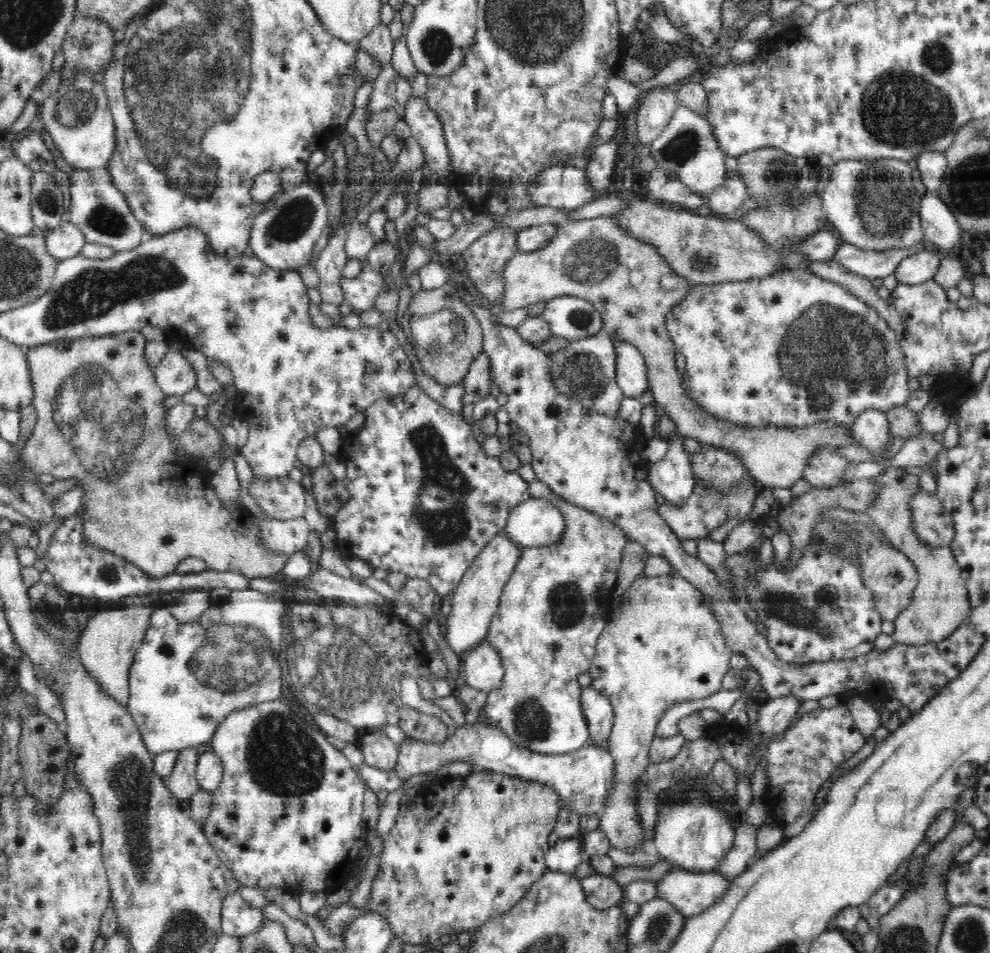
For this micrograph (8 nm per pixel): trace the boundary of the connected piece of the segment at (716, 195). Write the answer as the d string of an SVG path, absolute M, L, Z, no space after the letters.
M727 178L722 186L707 196L710 199L710 210L713 215L732 214L747 200L747 185L739 178Z

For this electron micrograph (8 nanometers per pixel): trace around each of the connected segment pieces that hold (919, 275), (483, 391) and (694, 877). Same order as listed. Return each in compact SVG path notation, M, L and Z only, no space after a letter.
M930 247L907 256L895 270L897 282L912 286L934 278L943 257L940 252L934 252Z
M484 350L474 356L470 370L459 384L464 387L463 405L474 404L491 393L496 393L492 365Z
M670 869L657 882L657 896L665 898L675 908L683 918L692 918L702 914L707 908L710 908L722 895L728 890L731 880L727 880L725 876L717 870L712 872L692 871L690 869Z

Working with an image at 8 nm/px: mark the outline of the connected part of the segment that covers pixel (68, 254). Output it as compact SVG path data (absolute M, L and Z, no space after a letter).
M64 220L62 223L56 229L45 234L46 249L50 256L58 261L80 255L86 244L86 239L78 227L72 225L68 220Z

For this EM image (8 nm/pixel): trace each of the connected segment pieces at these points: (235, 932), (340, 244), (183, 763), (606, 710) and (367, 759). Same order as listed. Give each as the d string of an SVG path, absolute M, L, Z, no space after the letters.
M239 893L226 894L222 900L224 935L244 937L256 933L266 922L262 910L252 907Z
M340 221L337 233L331 236L324 251L314 261L314 267L320 278L317 289L322 297L322 303L334 304L337 307L346 304L344 291L340 285L340 276L343 276L344 264L349 258L345 252L346 240L347 236Z
M190 746L178 750L178 762L166 779L166 786L179 806L187 811L188 802L199 792L197 782L197 760L201 748Z
M590 686L582 690L581 708L590 733L589 743L599 746L608 740L614 724L611 702Z
M382 727L378 729L362 729L356 734L356 742L364 762L372 768L394 771L399 757L399 747L387 737Z

